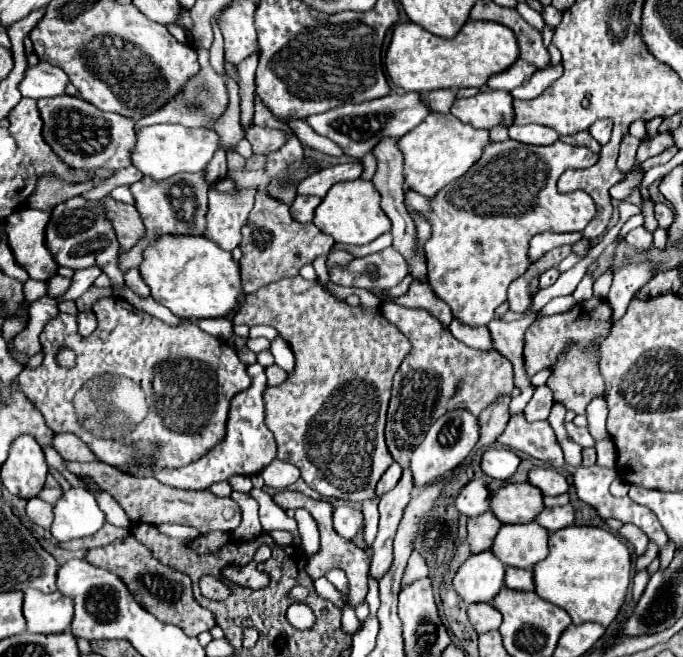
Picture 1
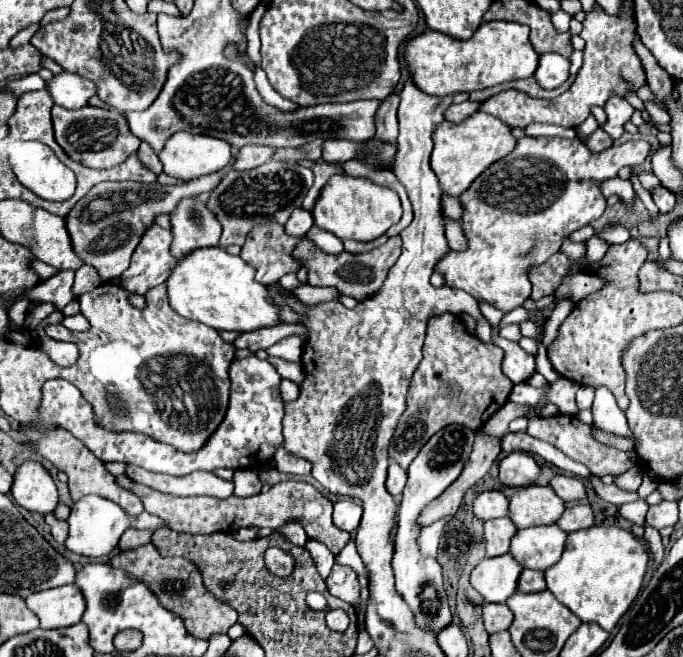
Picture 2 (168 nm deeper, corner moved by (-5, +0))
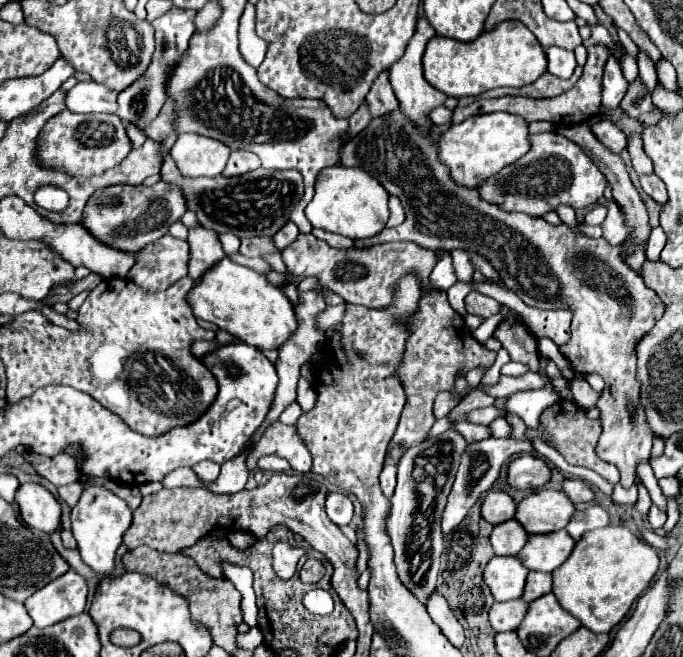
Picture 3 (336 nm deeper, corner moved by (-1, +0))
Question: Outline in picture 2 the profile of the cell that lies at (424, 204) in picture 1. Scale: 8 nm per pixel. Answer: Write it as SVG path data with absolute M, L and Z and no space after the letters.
M449 218L444 219L445 236L451 249L461 252L467 249L467 240L463 234L460 223Z

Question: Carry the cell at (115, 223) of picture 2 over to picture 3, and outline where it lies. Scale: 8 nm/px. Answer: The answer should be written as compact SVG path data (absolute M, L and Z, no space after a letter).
M157 182L153 186L113 184L97 190L97 194L89 198L83 210L81 226L91 230L91 234L95 234L101 244L113 246L115 250L127 254L137 254L149 242L165 236L169 226L177 222L185 210L187 206L185 198L181 198L181 190L177 190L177 186L169 186L167 182Z

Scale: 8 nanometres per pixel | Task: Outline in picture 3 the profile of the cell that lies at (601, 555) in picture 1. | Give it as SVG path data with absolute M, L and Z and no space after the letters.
M605 526L605 528L591 530L589 534L583 534L577 540L573 554L557 570L553 570L551 592L559 598L559 604L581 622L581 626L589 628L591 632L609 632L615 624L619 624L625 618L635 598L639 598L645 592L657 568L659 568L659 556L653 546L649 546L647 542L641 542L641 538L631 534L627 528Z

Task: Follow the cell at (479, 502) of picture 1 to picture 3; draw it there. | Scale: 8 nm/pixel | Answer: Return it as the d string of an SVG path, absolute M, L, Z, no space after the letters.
M491 490L491 492L487 492L487 496L485 496L483 504L481 504L481 516L489 524L495 526L495 524L501 524L501 522L513 518L515 516L515 508L517 506L515 506L515 502L513 502L513 498L509 494Z

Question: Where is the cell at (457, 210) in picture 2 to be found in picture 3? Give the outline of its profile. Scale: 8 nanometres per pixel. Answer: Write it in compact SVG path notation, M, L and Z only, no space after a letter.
M397 110L385 118L371 120L365 130L341 148L341 166L359 166L367 170L389 194L399 196L407 212L407 220L401 226L385 228L369 240L355 240L353 246L365 248L391 240L409 240L429 250L461 248L477 252L493 264L503 284L527 306L545 310L571 308L571 338L567 344L559 346L559 352L571 362L577 374L599 374L605 380L605 388L596 404L603 426L597 454L613 462L621 472L619 484L631 488L635 466L639 460L649 458L653 444L653 432L639 404L635 346L655 326L661 314L665 314L665 304L627 264L627 242L613 246L605 238L593 240L583 234L575 236L565 224L551 226L543 218L503 212L479 200L477 188L455 184L449 178L449 170L437 160L433 138L439 136L441 128L433 126L427 136L417 132L419 130Z

